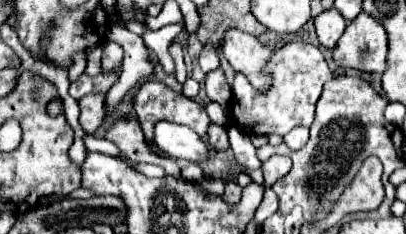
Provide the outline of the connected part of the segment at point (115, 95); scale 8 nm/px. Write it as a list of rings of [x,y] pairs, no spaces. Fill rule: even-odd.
[[[110,25],[108,39],[116,41],[124,47],[124,61],[122,61],[120,79],[110,87],[110,91],[104,99],[106,117],[116,111],[116,107],[120,105],[120,101],[128,93],[128,89],[132,89],[140,79],[148,79],[156,73],[156,61],[150,59],[148,47],[140,35],[134,35],[118,25]]]

